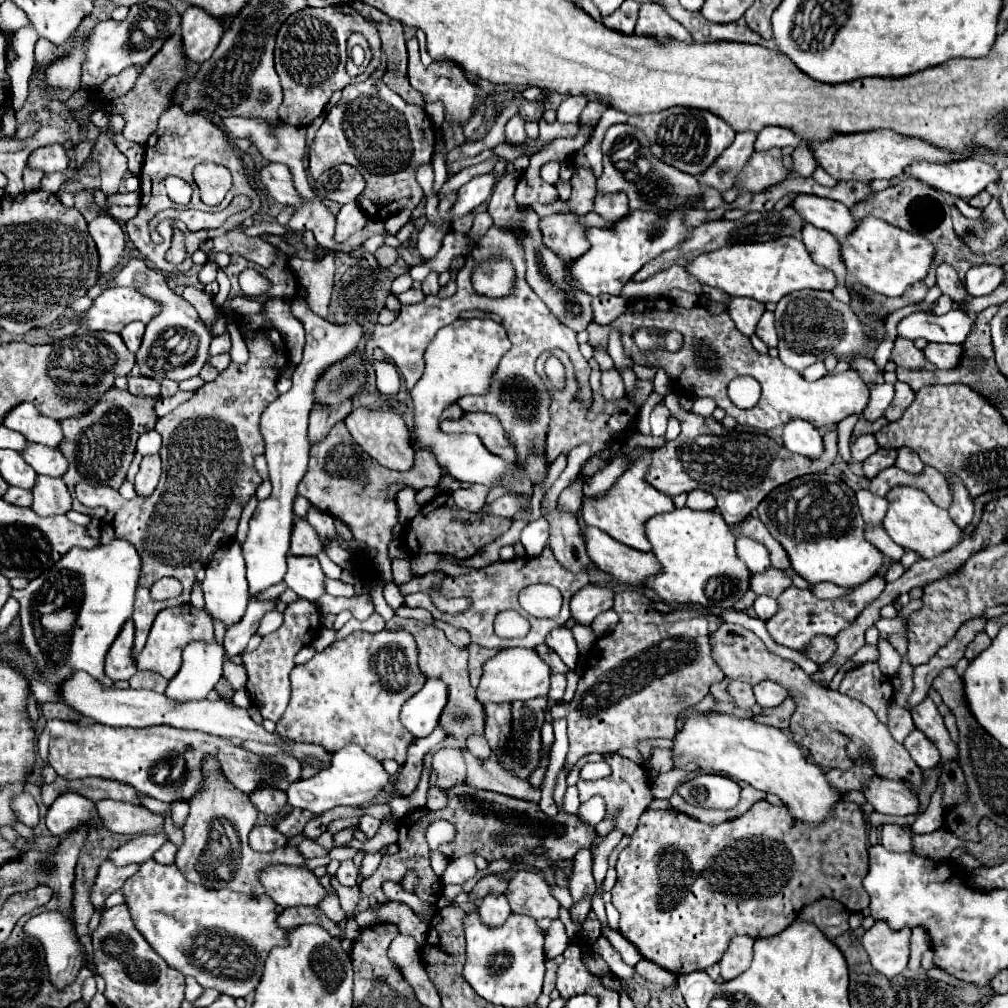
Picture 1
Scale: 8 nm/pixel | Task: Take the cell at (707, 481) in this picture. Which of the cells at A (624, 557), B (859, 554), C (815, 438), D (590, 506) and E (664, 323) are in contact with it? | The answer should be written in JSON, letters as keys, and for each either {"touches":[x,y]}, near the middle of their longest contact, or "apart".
{"A":"apart","B":{"touches":[789,481]},"C":{"touches":[805,455]},"D":{"touches":[651,483]},"E":{"touches":[755,429]}}

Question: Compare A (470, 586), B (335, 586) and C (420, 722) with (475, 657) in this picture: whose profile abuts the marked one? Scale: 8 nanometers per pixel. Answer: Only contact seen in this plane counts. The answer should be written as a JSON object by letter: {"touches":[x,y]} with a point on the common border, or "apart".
{"A":{"touches":[482,646]},"B":"apart","C":"apart"}

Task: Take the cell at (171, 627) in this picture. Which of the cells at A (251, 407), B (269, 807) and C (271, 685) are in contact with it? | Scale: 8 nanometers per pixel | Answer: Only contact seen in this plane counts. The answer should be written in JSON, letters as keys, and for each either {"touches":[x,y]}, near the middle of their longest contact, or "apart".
{"A":{"touches":[154,620]},"B":"apart","C":"apart"}

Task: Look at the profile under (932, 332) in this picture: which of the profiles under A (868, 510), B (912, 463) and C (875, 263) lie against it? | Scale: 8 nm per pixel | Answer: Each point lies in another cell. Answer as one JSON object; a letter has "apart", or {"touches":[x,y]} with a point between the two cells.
{"A":"apart","B":"apart","C":"apart"}

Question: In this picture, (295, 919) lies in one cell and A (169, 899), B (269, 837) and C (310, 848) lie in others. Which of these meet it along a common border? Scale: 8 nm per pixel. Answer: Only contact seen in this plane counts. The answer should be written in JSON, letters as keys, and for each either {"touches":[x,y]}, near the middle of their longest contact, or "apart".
{"A":{"touches":[277,922]},"B":"apart","C":"apart"}

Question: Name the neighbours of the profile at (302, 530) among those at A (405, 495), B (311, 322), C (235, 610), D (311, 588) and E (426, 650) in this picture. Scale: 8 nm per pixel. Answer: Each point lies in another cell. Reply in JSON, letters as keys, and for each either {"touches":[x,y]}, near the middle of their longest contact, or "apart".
{"A":"apart","B":{"touches":[290,535]},"C":"apart","D":{"touches":[302,555]},"E":"apart"}

